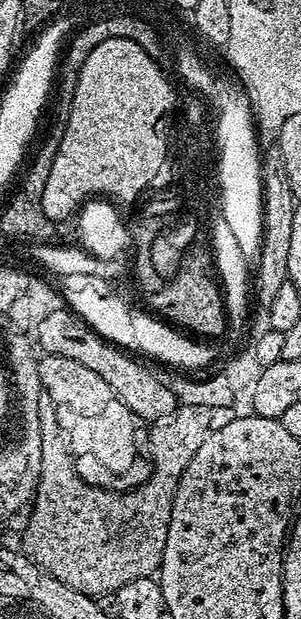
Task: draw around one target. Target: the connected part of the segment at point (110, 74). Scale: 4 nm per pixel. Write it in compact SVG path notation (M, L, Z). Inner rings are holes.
M102 40L102 44L86 56L86 64L82 64L74 88L68 123L64 126L54 164L50 164L46 188L42 188L42 212L46 212L51 222L60 224L63 218L71 219L89 199L131 204L135 197L149 189L152 170L158 169L160 158L164 155L166 119L173 97L177 94L162 71L162 66L142 47L134 44L134 40Z

